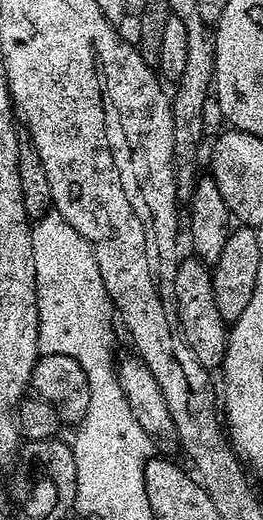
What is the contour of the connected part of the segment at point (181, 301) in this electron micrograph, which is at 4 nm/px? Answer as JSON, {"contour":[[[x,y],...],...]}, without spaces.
{"contour":[[[189,255],[187,259],[178,260],[173,284],[173,299],[177,310],[177,323],[185,336],[187,347],[195,351],[199,363],[206,367],[220,366],[225,359],[225,348],[229,342],[227,322],[219,315],[219,307],[215,307],[215,291],[213,290],[213,274],[205,262]]]}

